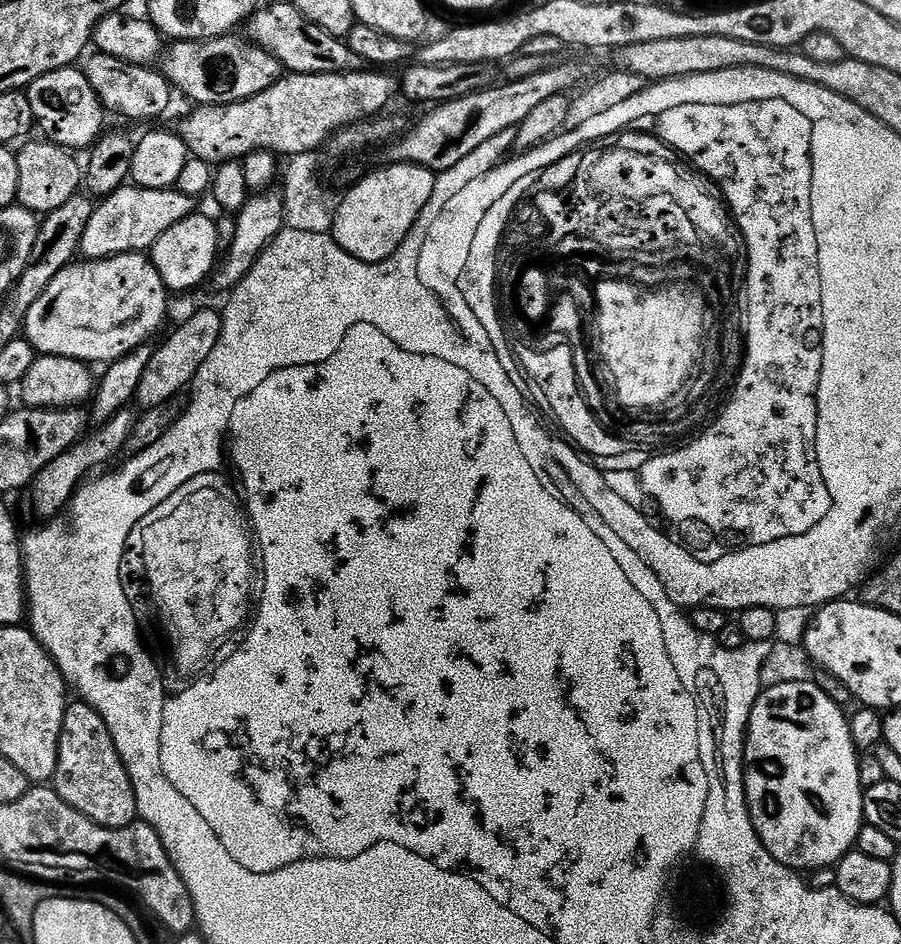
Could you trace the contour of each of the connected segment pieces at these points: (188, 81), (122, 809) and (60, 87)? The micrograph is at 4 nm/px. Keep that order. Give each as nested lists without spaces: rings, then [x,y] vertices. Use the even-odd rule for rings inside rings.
[[[229,34],[226,36],[218,36],[214,40],[177,40],[171,45],[172,49],[167,49],[166,55],[162,60],[162,72],[168,77],[169,84],[177,93],[185,92],[192,100],[197,100],[195,103],[200,106],[223,106],[226,104],[233,104],[234,102],[242,102],[246,98],[254,98],[254,94],[262,94],[262,90],[266,90],[270,86],[274,86],[282,75],[282,69],[279,62],[276,61],[272,55],[269,54],[265,48],[260,48],[254,43],[249,42],[247,39],[235,40],[235,35]]]
[[[83,702],[69,703],[64,709],[58,754],[60,761],[54,787],[74,810],[107,828],[125,828],[137,823],[136,795],[130,774],[117,754],[114,738],[98,710]]]
[[[69,66],[59,68],[50,74],[42,74],[27,89],[28,101],[30,102],[30,110],[34,110],[34,118],[36,119],[35,127],[45,132],[47,139],[53,144],[60,144],[63,148],[69,150],[77,150],[83,144],[91,145],[105,131],[104,117],[106,111],[103,102],[98,94],[91,88],[90,82],[84,77],[83,71],[79,67]]]

